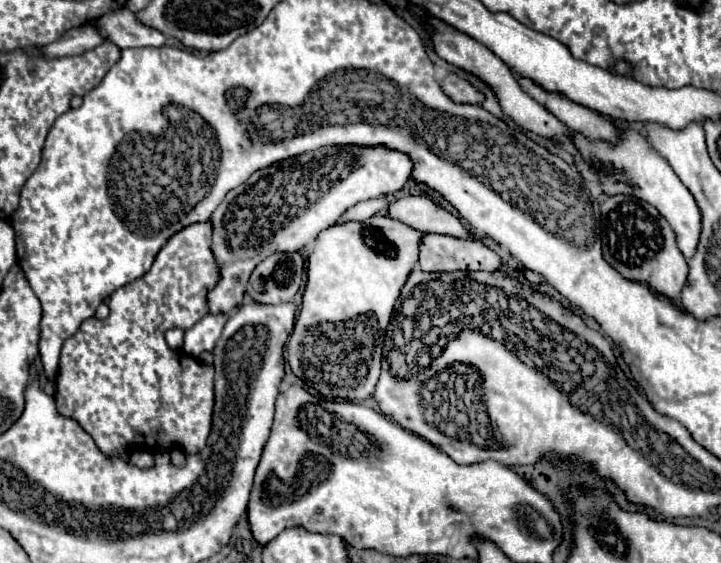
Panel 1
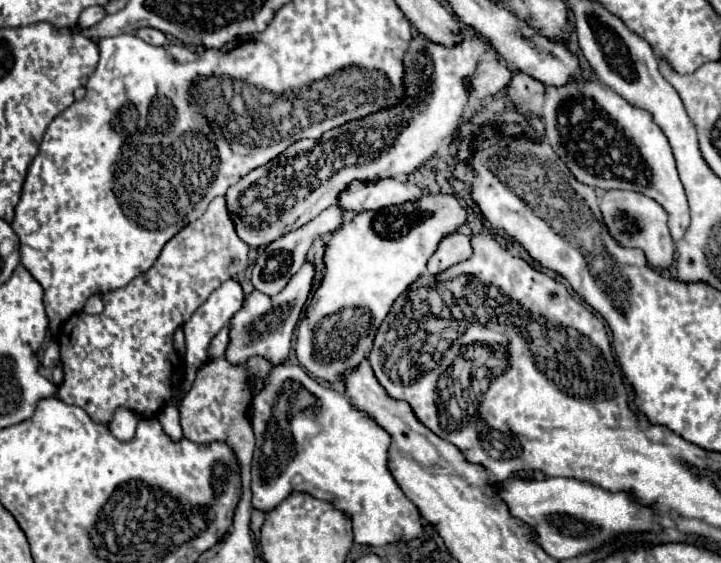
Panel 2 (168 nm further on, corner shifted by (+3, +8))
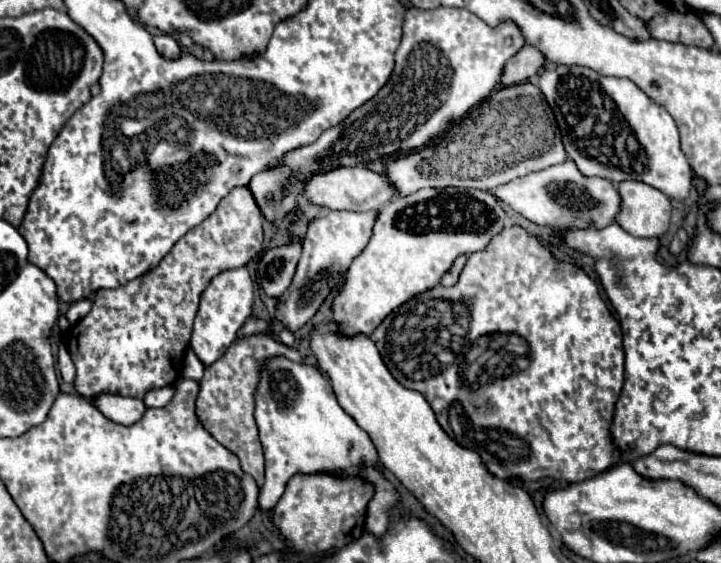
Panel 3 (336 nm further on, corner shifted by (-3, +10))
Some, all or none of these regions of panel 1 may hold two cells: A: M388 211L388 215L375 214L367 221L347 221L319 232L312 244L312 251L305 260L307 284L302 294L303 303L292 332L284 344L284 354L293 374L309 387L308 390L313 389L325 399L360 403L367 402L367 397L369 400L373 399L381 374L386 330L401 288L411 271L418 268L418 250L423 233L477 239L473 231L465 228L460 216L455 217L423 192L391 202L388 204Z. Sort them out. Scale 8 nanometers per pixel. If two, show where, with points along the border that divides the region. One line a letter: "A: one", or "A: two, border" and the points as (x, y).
A: two, border (388, 215), (417, 228), (422, 233)

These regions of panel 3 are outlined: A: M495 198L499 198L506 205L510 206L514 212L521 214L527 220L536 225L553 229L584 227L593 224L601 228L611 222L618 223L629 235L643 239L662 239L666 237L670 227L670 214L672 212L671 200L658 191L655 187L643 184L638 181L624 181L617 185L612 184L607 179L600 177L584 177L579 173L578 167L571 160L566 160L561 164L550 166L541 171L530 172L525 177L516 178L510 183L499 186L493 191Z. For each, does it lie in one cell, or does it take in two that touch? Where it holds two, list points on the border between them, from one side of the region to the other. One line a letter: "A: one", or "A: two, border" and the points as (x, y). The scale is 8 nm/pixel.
A: two, border (616, 185), (619, 200), (618, 210), (614, 217), (615, 221)

